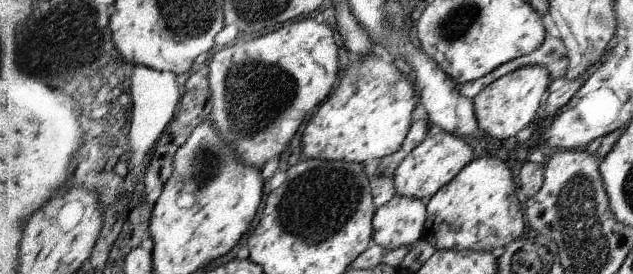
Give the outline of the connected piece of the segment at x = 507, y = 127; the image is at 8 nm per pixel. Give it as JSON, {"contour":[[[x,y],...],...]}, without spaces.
{"contour":[[[543,66],[522,67],[492,82],[473,98],[480,132],[496,140],[506,140],[516,136],[522,128],[534,122],[538,108],[542,104],[542,98],[550,84],[550,74]]]}

